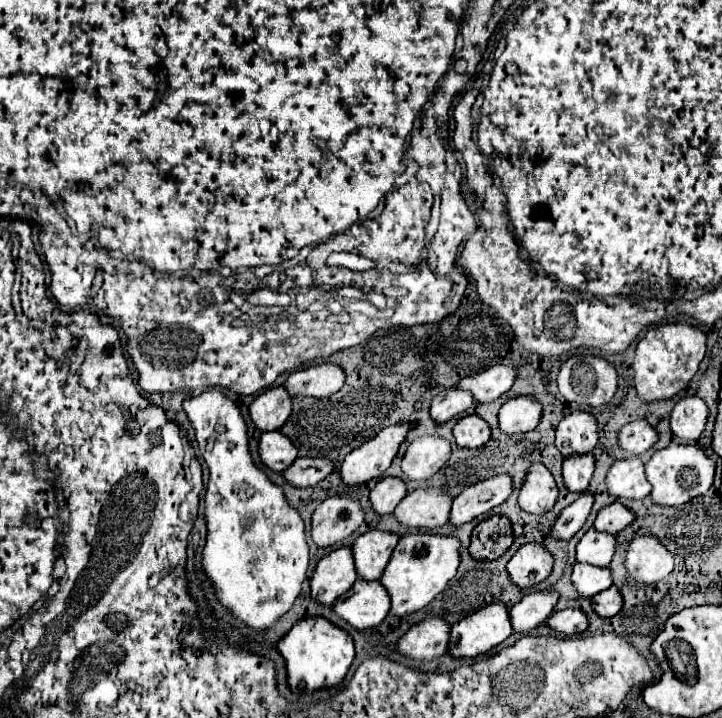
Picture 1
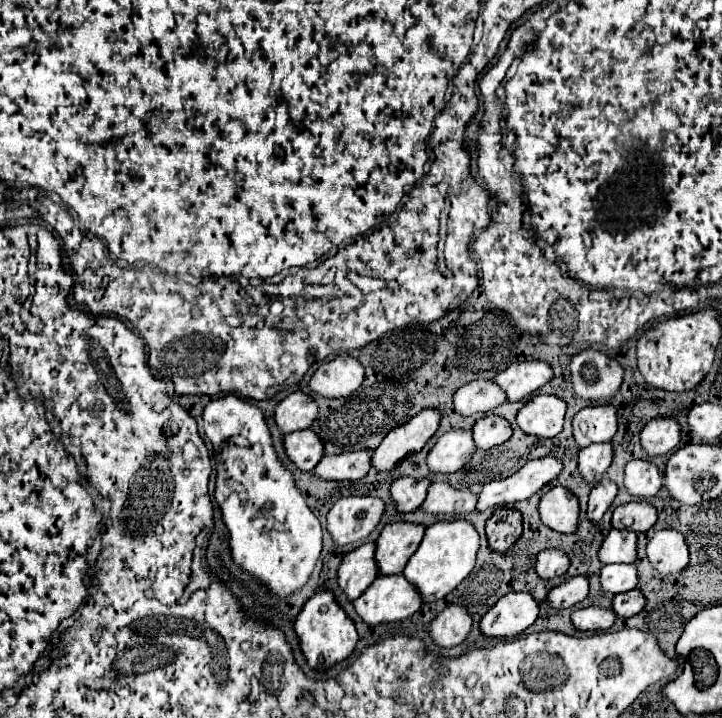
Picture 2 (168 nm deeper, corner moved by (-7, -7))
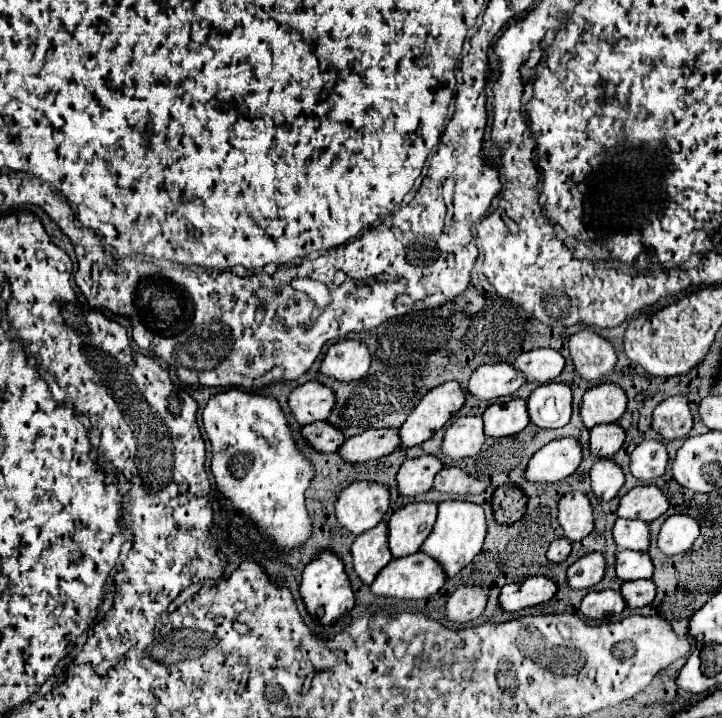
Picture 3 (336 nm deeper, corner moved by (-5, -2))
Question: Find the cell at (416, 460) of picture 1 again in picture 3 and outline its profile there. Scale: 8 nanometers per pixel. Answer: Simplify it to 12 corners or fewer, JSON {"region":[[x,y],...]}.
{"region":[[460,416],[440,450],[456,460],[484,444],[480,416]]}

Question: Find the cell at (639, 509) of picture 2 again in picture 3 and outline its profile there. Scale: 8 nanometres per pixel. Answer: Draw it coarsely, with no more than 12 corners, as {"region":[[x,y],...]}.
{"region":[[636,486],[620,498],[618,516],[652,522],[668,510],[656,486]]}

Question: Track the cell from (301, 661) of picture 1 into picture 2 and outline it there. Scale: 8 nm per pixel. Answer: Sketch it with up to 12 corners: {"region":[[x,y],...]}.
{"region":[[318,589],[296,617],[310,667],[352,655],[358,633],[336,603]]}

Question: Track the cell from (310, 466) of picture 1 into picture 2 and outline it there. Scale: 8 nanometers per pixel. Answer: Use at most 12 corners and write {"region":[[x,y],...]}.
{"region":[[372,451],[326,455],[314,473],[322,479],[362,479]]}

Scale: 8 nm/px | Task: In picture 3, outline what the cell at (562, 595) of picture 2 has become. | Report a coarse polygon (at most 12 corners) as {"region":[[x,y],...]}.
{"region":[[600,552],[586,554],[568,568],[568,586],[592,588],[606,562]]}

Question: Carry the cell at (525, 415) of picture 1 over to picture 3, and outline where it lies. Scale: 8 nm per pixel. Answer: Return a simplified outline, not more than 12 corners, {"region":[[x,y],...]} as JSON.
{"region":[[564,382],[538,386],[528,402],[530,422],[562,428],[572,414]]}

